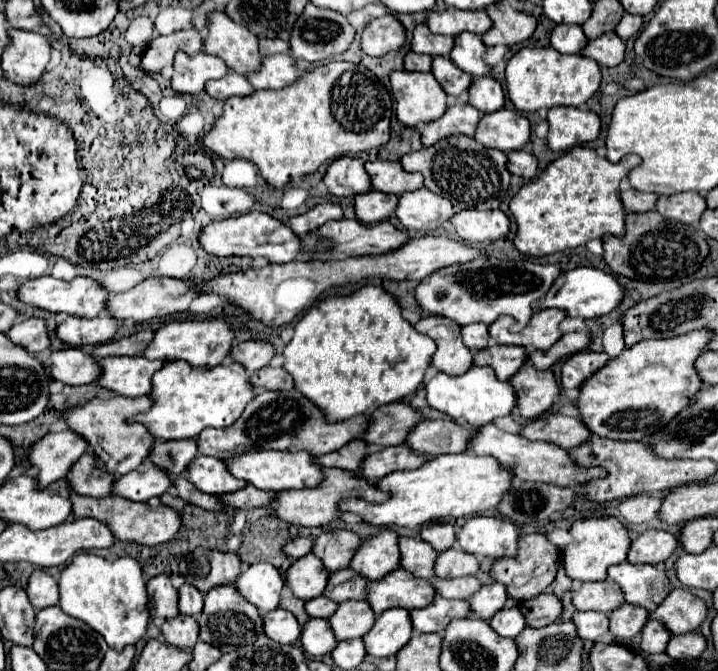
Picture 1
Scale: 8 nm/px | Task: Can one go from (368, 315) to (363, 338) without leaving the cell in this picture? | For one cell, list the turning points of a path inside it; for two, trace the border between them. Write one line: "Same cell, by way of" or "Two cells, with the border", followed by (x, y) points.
Same cell, by way of (362, 327)

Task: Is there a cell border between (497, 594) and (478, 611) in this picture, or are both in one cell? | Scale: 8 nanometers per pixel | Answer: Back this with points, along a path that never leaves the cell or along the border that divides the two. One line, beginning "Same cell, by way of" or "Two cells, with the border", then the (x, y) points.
Same cell, by way of (492, 604)

